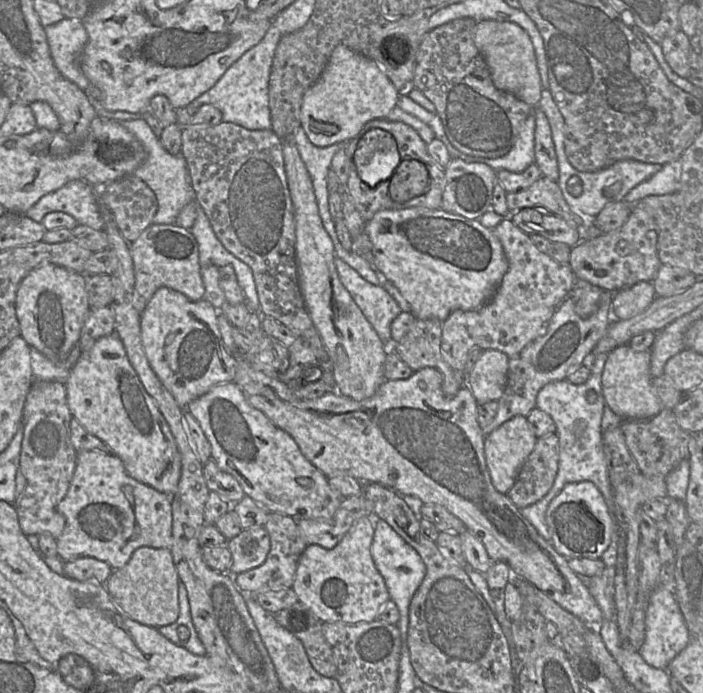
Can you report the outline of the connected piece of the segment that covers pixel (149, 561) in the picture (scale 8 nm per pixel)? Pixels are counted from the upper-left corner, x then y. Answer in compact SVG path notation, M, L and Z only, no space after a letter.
M140 547L125 566L112 571L105 587L117 607L128 617L157 629L174 623L179 616L179 583L170 548Z

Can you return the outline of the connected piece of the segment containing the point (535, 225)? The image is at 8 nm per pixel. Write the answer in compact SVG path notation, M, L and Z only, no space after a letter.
M522 209L510 213L509 219L527 235L539 235L551 242L563 243L572 248L581 239L578 228L565 220L535 209Z

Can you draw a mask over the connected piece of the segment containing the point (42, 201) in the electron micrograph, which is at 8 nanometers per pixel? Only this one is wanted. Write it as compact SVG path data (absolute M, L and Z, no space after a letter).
M72 180L61 188L40 198L24 215L36 222L43 220L51 212L64 212L74 217L79 224L89 226L95 230L104 230L104 218L99 207L97 189L84 180Z

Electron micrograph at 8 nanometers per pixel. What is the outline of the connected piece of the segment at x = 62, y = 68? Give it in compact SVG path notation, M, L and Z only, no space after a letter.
M64 18L45 27L50 55L63 77L85 90L89 80L81 69L81 55L87 42L83 20Z

